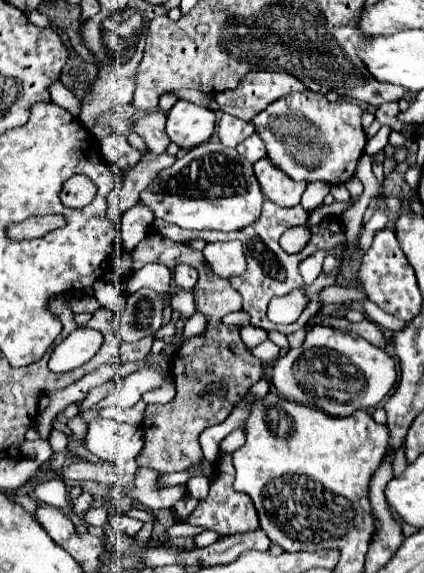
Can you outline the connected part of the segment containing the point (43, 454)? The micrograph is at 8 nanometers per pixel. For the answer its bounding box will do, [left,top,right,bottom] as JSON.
[19,439,54,463]

